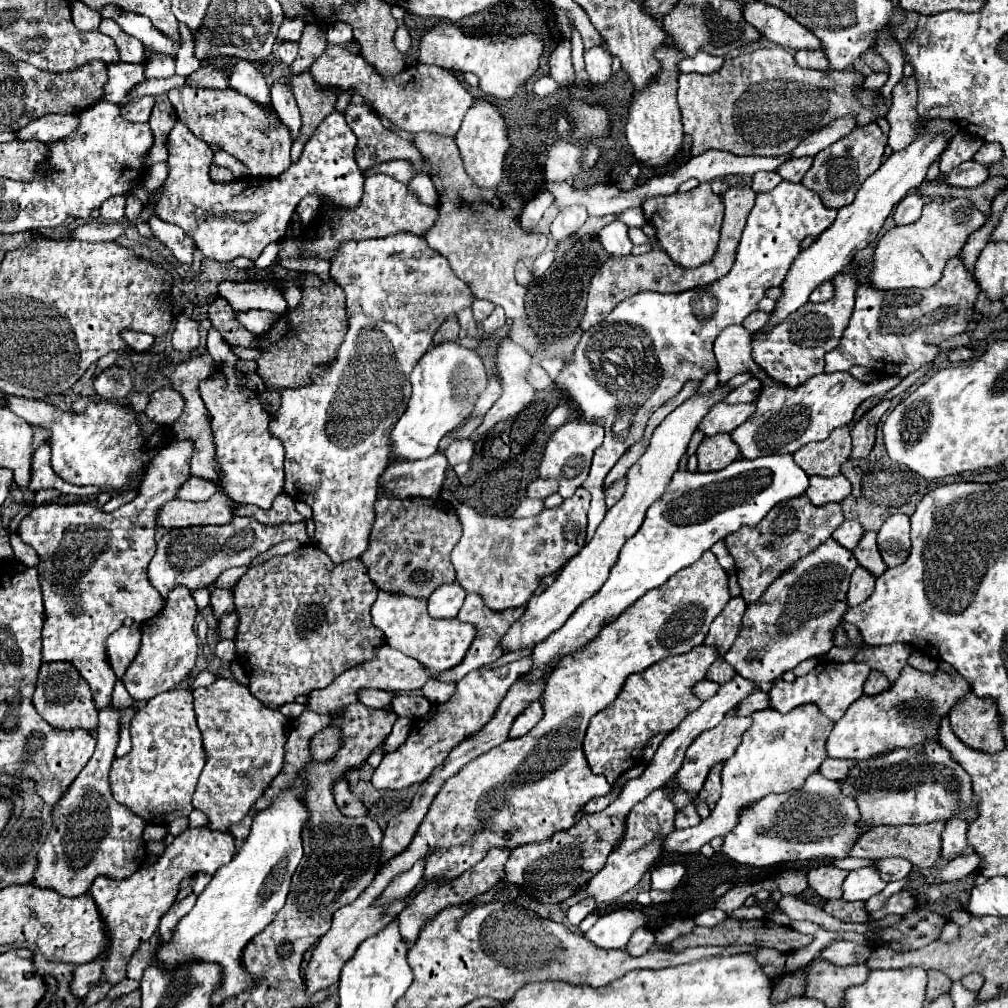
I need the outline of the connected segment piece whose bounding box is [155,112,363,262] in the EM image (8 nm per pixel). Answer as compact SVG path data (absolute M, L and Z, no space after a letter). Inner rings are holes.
M333 112L331 116L321 122L321 126L315 130L311 140L305 144L305 150L297 164L291 164L287 172L283 172L277 178L269 180L235 180L231 184L215 184L209 178L209 166L213 164L213 150L203 142L197 140L179 120L169 132L169 178L161 186L165 188L161 194L161 200L157 202L157 216L165 222L177 224L185 230L187 236L191 236L197 244L197 248L211 260L217 262L229 262L237 256L245 256L249 260L257 260L263 252L263 248L271 242L277 242L285 236L287 224L291 220L291 214L295 212L301 198L305 198L311 192L317 192L323 200L341 206L341 208L355 208L363 196L363 172L359 170L355 162L355 134L345 122L345 114Z

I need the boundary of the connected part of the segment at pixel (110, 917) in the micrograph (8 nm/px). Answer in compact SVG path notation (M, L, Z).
M189 828L183 834L179 834L171 846L165 848L165 854L161 854L157 864L147 866L147 868L143 866L131 878L125 878L121 882L109 880L105 876L97 878L89 892L93 900L97 902L99 914L105 924L105 934L109 938L109 946L107 946L109 956L103 962L103 974L101 974L99 984L93 988L93 992L89 992L83 998L83 1004L91 1006L99 1002L101 998L107 996L109 988L113 988L117 982L123 980L125 966L131 954L139 948L141 942L145 942L157 932L161 916L173 906L175 896L179 892L179 882L199 872L213 876L217 868L221 868L233 858L233 854L235 854L233 836L221 834L209 828Z

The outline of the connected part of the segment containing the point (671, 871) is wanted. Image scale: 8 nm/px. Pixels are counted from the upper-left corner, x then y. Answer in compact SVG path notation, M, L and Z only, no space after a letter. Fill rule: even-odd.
M663 864L663 866L657 866L651 872L653 888L661 890L661 892L671 892L679 884L683 874L685 874L685 868L681 864Z

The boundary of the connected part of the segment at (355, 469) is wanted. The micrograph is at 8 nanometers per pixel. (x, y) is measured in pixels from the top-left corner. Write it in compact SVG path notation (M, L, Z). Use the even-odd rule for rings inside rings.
M395 234L395 236L389 236L389 238L373 238L373 240L361 240L361 242L343 242L343 246L339 246L339 252L331 260L331 278L347 294L347 334L345 334L345 340L341 342L335 360L331 360L329 364L319 366L311 372L311 382L307 386L299 389L283 389L279 392L281 394L281 408L279 408L277 416L273 416L269 430L285 446L285 492L293 500L301 500L301 502L311 506L313 522L315 522L315 546L319 550L327 552L327 556L335 564L341 564L341 562L347 562L351 558L359 558L367 550L369 534L371 534L371 526L373 526L373 518L375 518L373 504L375 504L377 492L379 492L379 476L383 474L383 470L389 466L389 460L391 460L389 458L389 434L391 434L393 426L397 424L399 416L405 412L407 402L411 398L409 374L411 374L413 366L417 364L417 360L431 346L433 334L445 322L445 318L449 314L457 314L459 310L471 306L473 296L471 296L469 286L453 274L449 262L439 252L431 250L423 236L413 236L413 234ZM385 338L387 338L393 354L385 354Z

